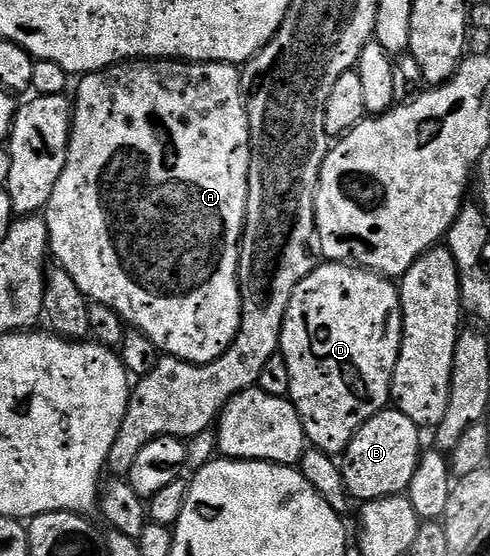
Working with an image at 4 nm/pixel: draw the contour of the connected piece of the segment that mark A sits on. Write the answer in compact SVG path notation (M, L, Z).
M138 59L136 61L122 61L120 65L108 65L98 73L86 73L80 78L77 85L77 97L72 102L73 124L69 137L69 150L66 155L66 165L63 167L59 181L51 193L43 211L45 222L48 225L49 248L53 259L66 269L79 284L83 291L94 303L101 303L113 308L126 324L140 329L148 335L151 343L161 350L162 354L177 357L181 361L190 361L193 365L206 365L219 359L233 345L237 332L241 326L241 292L239 291L239 255L241 254L241 233L245 230L245 216L247 215L247 195L249 194L249 168L251 167L251 135L249 134L249 120L245 106L245 91L241 88L241 69L236 65L228 65L225 61L178 61L176 59Z

